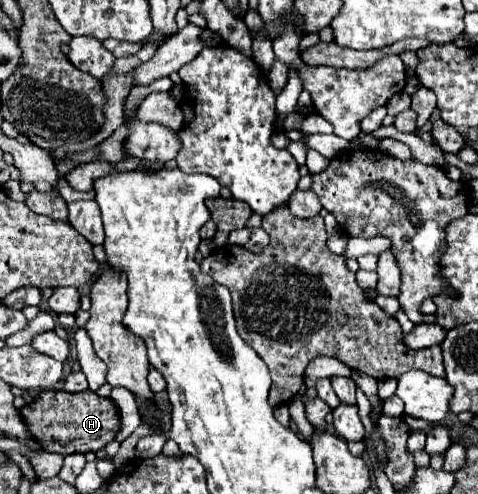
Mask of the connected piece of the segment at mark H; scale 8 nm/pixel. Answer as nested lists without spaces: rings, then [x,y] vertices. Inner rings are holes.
[[[46,390],[46,392],[38,394],[38,398],[36,398],[32,404],[26,404],[24,408],[20,408],[20,416],[24,416],[24,424],[26,424],[28,432],[30,432],[30,436],[32,436],[46,452],[56,452],[56,454],[62,454],[62,456],[68,456],[68,454],[74,454],[74,452],[86,454],[88,450],[90,450],[90,452],[98,452],[98,448],[104,448],[110,440],[114,440],[114,434],[118,432],[118,410],[116,410],[114,402],[112,402],[110,398],[100,398],[100,396],[98,396],[96,392],[92,392],[92,390],[86,390],[86,392],[74,392],[74,394],[64,392],[64,390]]]

